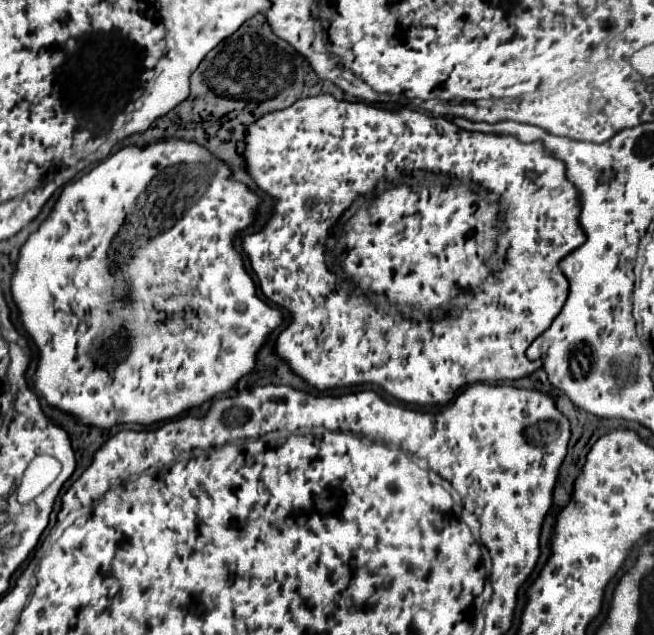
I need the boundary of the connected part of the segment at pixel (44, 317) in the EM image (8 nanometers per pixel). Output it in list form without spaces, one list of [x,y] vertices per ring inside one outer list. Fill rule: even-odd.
[[[157,140],[155,144],[147,144],[143,148],[125,146],[101,160],[91,172],[87,172],[79,180],[67,184],[59,194],[51,214],[39,224],[33,234],[29,234],[27,242],[21,246],[15,272],[11,276],[11,296],[19,308],[19,322],[39,350],[37,370],[33,374],[33,386],[37,394],[41,394],[51,408],[75,416],[81,424],[109,430],[117,424],[151,426],[155,422],[165,422],[191,408],[201,406],[203,402],[211,400],[221,392],[229,392],[231,388],[225,388],[225,384],[229,384],[229,380],[239,382],[255,368],[257,354],[253,356],[253,350],[261,350],[261,346],[269,340],[271,332],[283,322],[281,310],[257,296],[255,282],[245,270],[241,254],[235,250],[237,234],[255,224],[259,204],[261,198],[245,184],[233,180],[231,168],[223,160],[207,152],[207,148],[191,144],[189,140]],[[173,312],[185,314],[185,324],[189,332],[183,332],[183,324],[179,324],[177,318],[167,320],[167,316]]]

